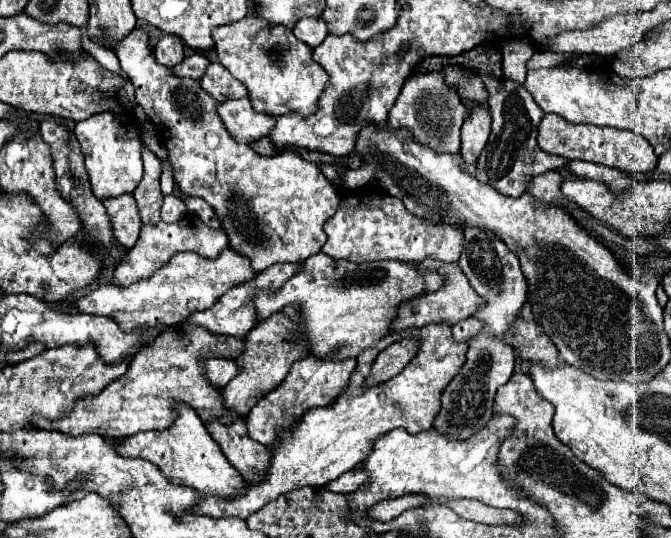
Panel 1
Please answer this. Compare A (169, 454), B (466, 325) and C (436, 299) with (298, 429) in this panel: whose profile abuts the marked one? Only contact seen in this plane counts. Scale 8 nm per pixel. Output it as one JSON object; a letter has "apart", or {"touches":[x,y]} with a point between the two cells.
{"A":{"touches":[223,496]},"B":{"touches":[453,338]},"C":{"touches":[420,327]}}

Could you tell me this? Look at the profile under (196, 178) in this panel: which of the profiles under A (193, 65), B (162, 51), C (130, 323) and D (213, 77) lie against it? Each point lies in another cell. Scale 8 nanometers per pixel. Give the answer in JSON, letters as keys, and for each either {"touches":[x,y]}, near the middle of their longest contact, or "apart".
{"A":{"touches":[183,77]},"B":{"touches":[157,60]},"C":{"touches":[245,257]},"D":{"touches":[208,92]}}

